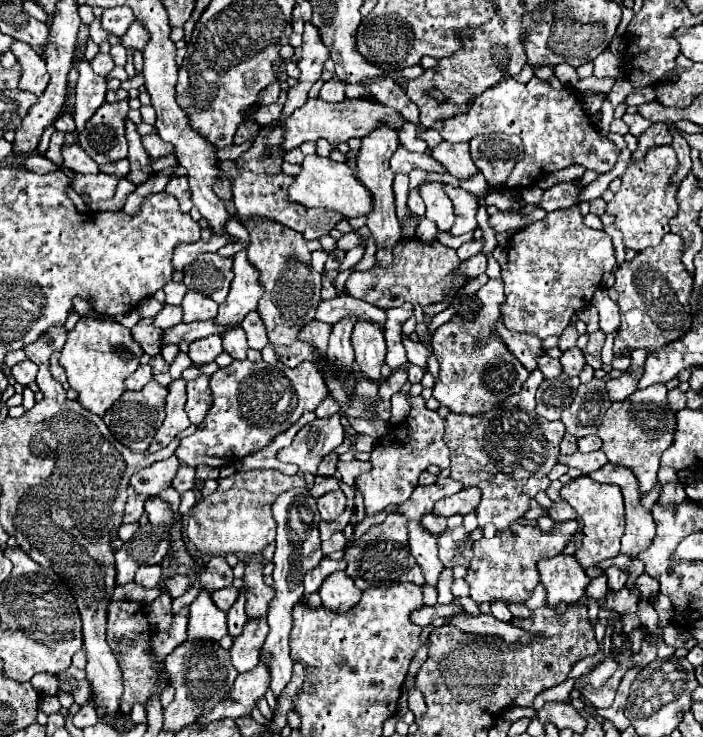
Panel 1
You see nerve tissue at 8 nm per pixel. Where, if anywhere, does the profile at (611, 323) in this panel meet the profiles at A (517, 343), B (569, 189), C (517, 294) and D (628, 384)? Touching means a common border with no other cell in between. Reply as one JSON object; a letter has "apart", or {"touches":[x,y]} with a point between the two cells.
{"A":"apart","B":"apart","C":{"touches":[594,294]},"D":"apart"}

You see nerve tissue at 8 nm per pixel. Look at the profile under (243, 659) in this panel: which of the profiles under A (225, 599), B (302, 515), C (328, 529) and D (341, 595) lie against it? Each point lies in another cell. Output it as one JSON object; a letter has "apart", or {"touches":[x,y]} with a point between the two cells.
{"A":"apart","B":{"touches":[264,640]},"C":"apart","D":"apart"}

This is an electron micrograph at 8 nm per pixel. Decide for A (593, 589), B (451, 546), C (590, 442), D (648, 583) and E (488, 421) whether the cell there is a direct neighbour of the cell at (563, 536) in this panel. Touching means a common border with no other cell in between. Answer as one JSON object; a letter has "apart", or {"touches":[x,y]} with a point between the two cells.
{"A":"apart","B":{"touches":[470,560]},"C":"apart","D":"apart","E":{"touches":[509,527]}}

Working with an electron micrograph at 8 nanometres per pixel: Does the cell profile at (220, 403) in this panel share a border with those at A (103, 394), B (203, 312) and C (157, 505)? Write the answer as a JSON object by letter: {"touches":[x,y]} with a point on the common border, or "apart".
{"A":"apart","B":"apart","C":"apart"}

